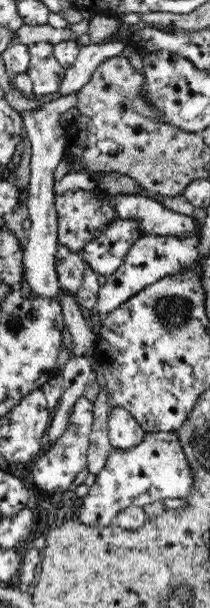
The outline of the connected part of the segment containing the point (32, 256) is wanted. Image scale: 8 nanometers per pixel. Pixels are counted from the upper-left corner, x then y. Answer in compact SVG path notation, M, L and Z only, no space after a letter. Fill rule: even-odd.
M76 93L69 96L39 99L36 107L21 111L20 115L24 124L24 137L31 143L31 179L29 180L29 193L27 207L33 225L28 230L28 244L22 252L25 277L29 286L41 297L58 299L60 290L59 277L57 276L56 256L59 243L58 216L56 196L53 191L54 172L65 160L65 133L67 129L61 125L59 117L69 108L77 104Z

